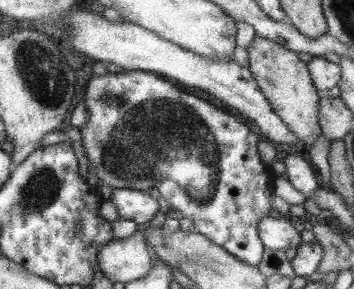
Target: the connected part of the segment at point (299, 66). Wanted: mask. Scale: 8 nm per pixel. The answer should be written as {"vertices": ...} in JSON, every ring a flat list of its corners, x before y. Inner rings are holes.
{"vertices":[[257,34,246,50,249,69,259,90,267,97,268,103,282,121,298,136,298,140,302,140,311,147,315,138,322,135,322,127,318,119,320,99,317,93,318,87,311,79,310,68,299,59,295,51]]}

